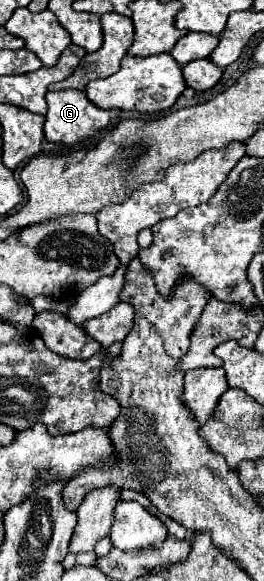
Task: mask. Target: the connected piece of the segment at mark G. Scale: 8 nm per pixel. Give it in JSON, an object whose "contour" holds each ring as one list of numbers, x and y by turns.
{"contour":[[59,90,59,92,47,92,47,120,45,120,45,138,49,142,63,142,67,146,81,146,95,138,99,132,103,132,121,112,119,110,101,110,95,108,85,92,81,90]]}

